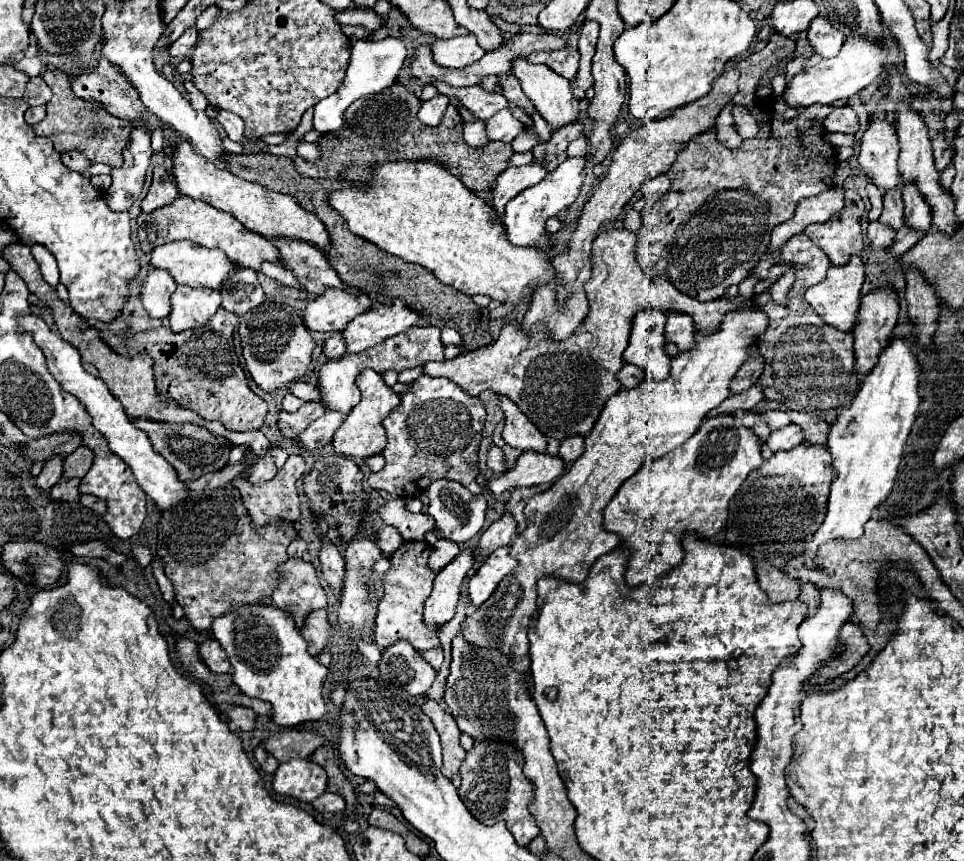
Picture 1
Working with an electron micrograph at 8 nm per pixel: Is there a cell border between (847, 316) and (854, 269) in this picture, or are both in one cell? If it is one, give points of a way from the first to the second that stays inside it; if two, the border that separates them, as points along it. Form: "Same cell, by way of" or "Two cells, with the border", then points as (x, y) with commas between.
Same cell, by way of (841, 310), (843, 301)

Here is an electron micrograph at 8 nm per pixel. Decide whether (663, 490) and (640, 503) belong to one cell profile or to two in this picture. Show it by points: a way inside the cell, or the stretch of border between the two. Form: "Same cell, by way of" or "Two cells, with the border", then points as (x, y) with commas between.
Same cell, by way of (654, 495), (643, 495)

